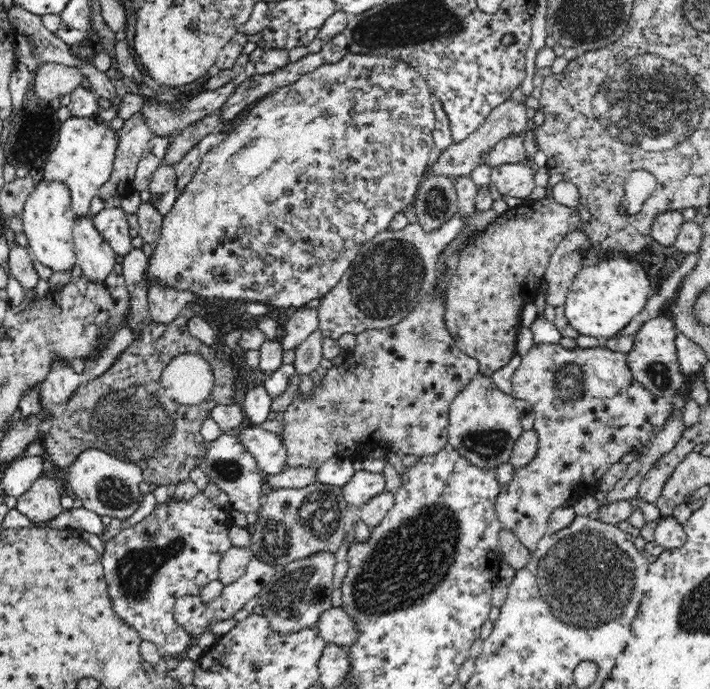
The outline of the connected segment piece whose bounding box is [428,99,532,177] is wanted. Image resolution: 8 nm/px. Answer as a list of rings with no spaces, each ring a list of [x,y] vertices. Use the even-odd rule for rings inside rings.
[[[506,100],[492,110],[485,121],[472,133],[469,137],[458,143],[452,143],[441,151],[437,161],[429,166],[428,174],[430,175],[442,175],[446,177],[463,177],[469,175],[472,170],[482,164],[482,156],[488,154],[494,144],[498,144],[502,138],[510,136],[510,134],[525,133],[529,128],[532,127],[531,121],[526,117],[526,105],[521,102],[515,102]]]

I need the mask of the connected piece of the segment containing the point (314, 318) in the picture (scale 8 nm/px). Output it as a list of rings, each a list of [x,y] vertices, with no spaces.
[[[307,306],[299,307],[286,322],[284,338],[280,342],[283,350],[295,349],[300,346],[300,343],[304,342],[318,328],[318,311]]]

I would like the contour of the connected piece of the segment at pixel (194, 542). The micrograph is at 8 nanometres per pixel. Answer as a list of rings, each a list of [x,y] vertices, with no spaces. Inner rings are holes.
[[[209,482],[203,492],[188,501],[175,500],[173,496],[170,491],[166,502],[158,504],[150,515],[133,526],[124,526],[114,539],[104,542],[105,550],[101,556],[104,579],[108,583],[108,595],[114,611],[136,629],[140,640],[156,644],[158,653],[163,657],[182,654],[196,643],[196,637],[186,633],[176,623],[174,605],[178,598],[199,596],[206,584],[218,579],[222,556],[233,548],[228,537],[228,530],[233,524],[230,516],[233,508],[226,492]]]

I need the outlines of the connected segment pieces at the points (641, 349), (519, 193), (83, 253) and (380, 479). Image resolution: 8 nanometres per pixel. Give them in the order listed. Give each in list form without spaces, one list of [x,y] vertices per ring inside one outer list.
[[[658,315],[640,327],[634,335],[634,348],[626,353],[626,361],[630,365],[630,372],[634,378],[652,394],[662,395],[669,399],[679,393],[688,393],[691,378],[680,371],[680,363],[678,363],[676,345],[674,344],[676,334],[675,324],[667,317]]]
[[[516,163],[495,166],[491,170],[490,184],[503,195],[527,198],[537,185],[530,164]]]
[[[92,216],[78,217],[74,223],[73,241],[77,265],[82,269],[84,276],[90,281],[102,282],[116,264],[114,249],[104,241]]]
[[[360,470],[352,476],[351,482],[343,488],[344,499],[348,507],[362,506],[377,494],[386,491],[386,478],[381,471],[378,474]]]

